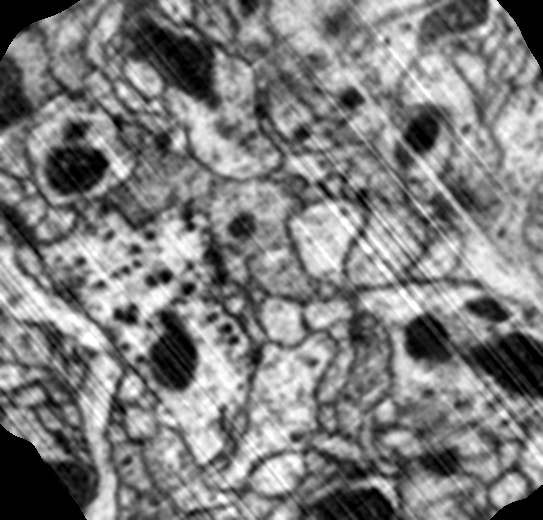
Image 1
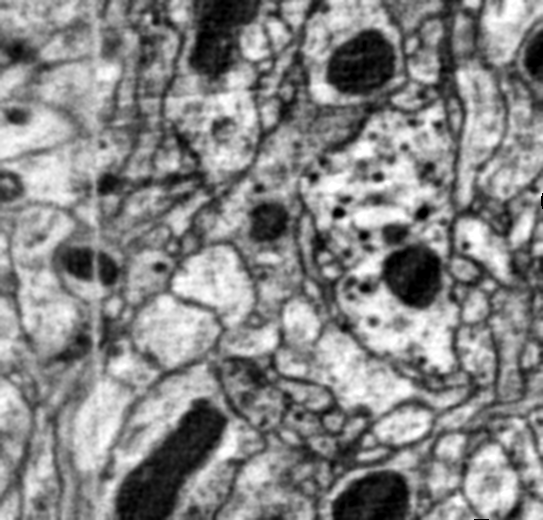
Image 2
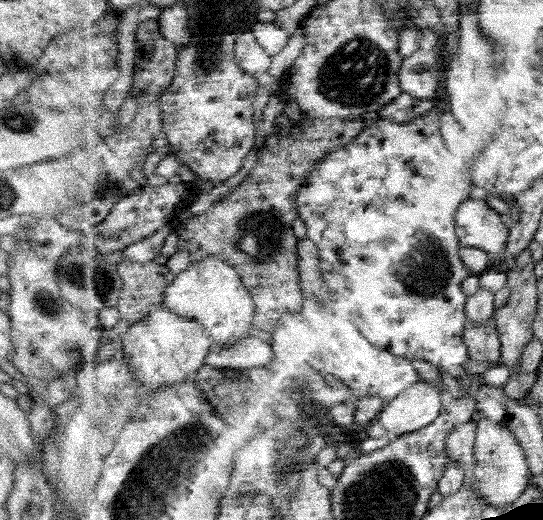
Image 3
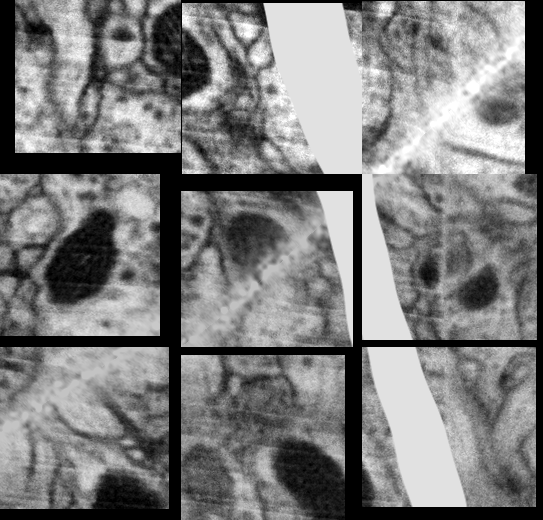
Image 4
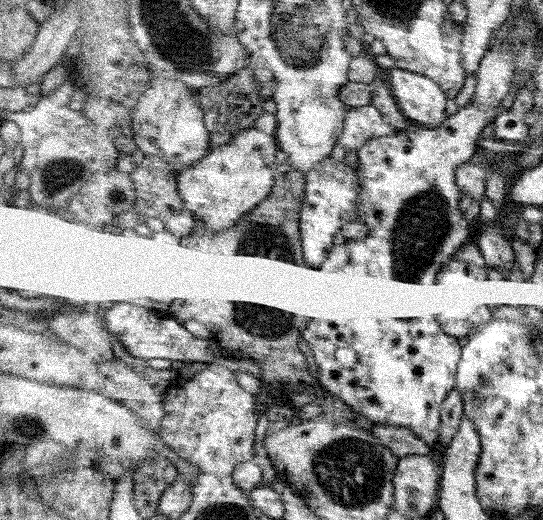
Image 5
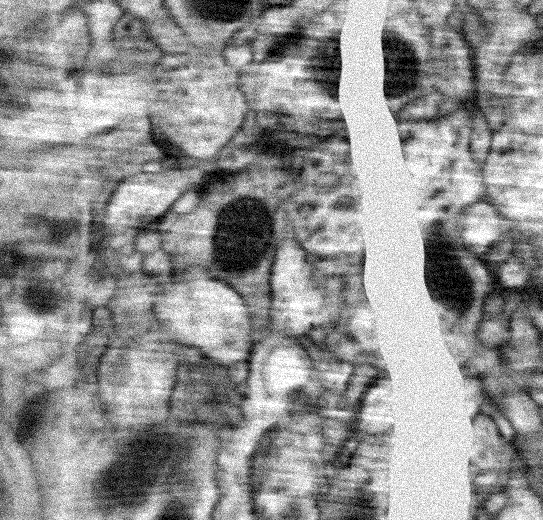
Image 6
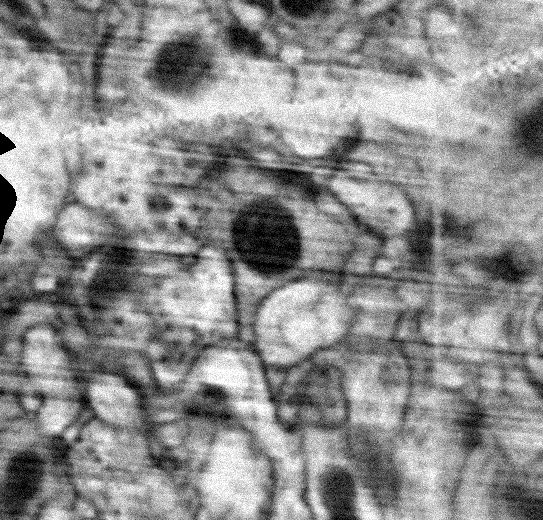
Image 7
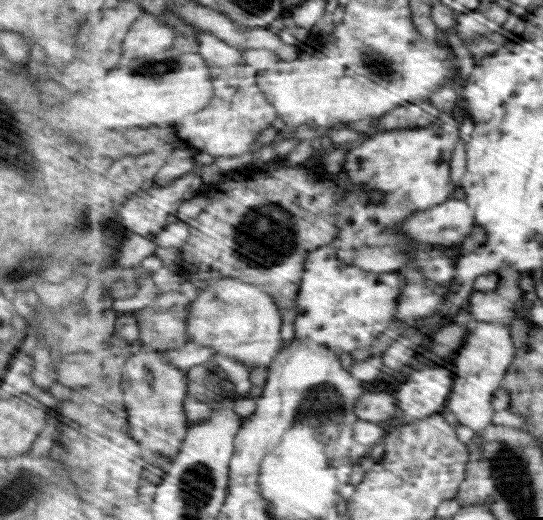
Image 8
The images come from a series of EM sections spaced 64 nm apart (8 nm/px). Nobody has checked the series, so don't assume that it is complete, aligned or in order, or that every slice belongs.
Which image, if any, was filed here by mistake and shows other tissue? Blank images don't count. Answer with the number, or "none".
none

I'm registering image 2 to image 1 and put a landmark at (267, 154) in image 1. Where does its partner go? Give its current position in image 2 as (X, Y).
(206, 176)

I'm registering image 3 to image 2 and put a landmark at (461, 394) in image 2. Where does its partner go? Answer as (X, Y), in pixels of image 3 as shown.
(468, 384)

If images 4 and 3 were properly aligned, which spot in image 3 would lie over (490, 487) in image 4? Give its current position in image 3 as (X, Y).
(51, 509)

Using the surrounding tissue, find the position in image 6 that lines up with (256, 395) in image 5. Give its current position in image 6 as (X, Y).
(242, 135)

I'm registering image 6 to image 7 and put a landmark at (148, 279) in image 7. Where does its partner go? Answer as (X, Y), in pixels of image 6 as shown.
(354, 279)

